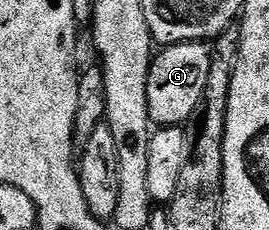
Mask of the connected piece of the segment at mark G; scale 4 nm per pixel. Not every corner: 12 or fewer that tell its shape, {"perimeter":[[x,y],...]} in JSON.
{"perimeter":[[208,42],[176,43],[149,64],[157,127],[188,124],[211,73]]}

